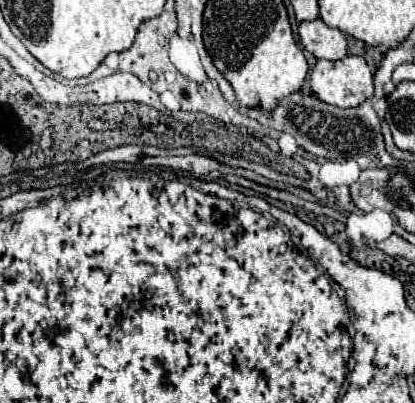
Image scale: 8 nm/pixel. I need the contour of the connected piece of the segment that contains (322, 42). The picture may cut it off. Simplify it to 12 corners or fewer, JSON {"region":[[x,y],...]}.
{"region":[[321,19],[299,25],[301,45],[317,59],[347,55],[347,39]]}

